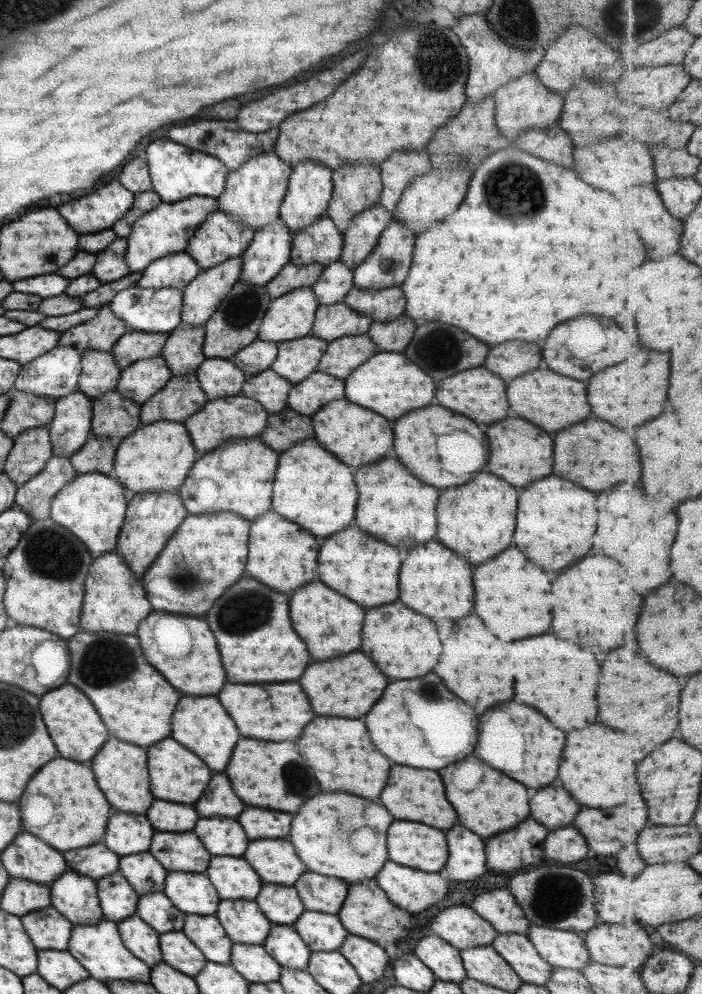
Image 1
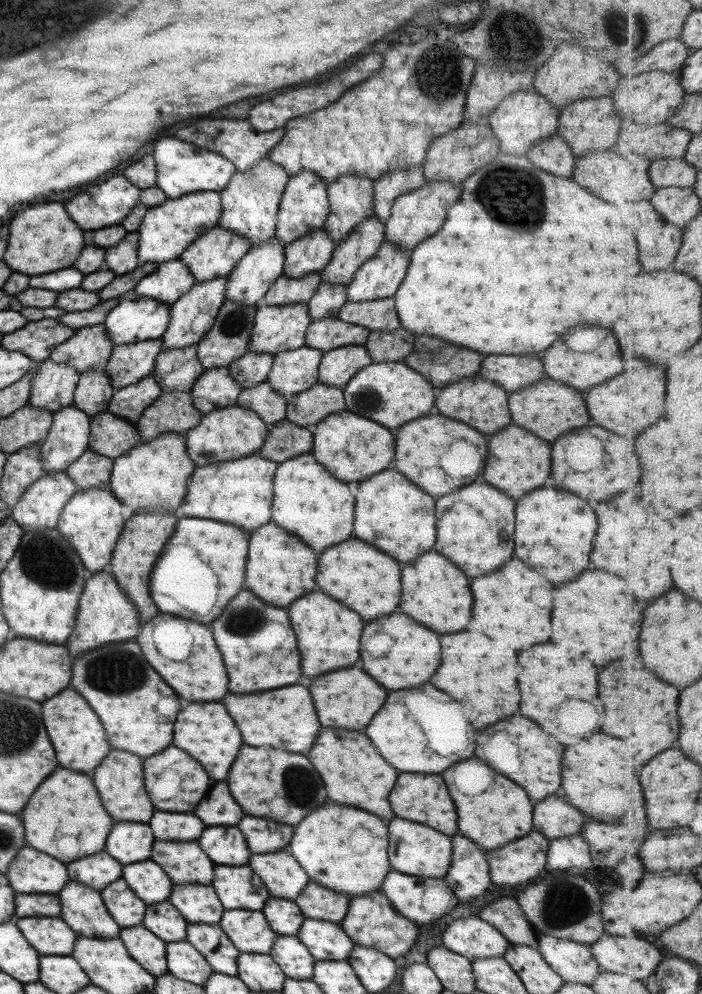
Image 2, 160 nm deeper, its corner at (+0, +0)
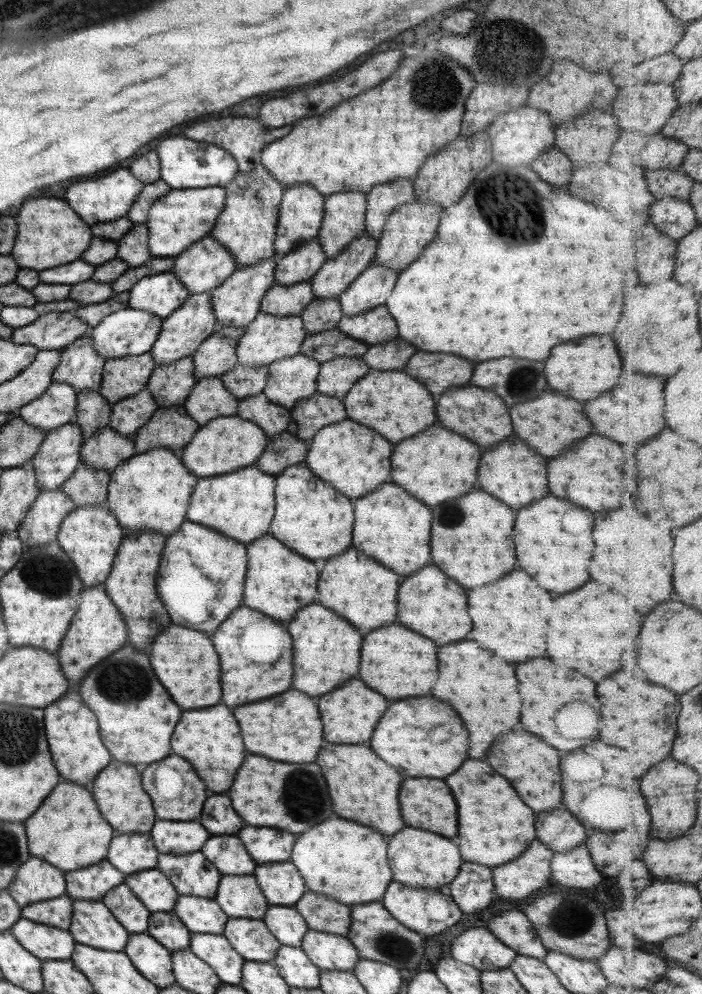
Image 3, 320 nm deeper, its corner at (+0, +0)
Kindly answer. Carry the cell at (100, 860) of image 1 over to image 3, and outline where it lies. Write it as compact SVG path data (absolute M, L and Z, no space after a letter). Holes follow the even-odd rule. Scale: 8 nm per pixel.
M107 860L64 874L65 895L72 900L100 901L109 890L123 883L124 877Z

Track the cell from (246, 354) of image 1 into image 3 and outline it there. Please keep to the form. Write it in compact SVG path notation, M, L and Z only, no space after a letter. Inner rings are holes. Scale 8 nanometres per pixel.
M235 367L220 377L220 382L235 399L241 401L262 393L267 379L267 367Z

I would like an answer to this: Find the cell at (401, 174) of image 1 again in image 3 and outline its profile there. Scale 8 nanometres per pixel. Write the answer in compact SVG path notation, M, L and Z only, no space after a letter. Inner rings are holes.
M401 178L375 185L366 194L364 232L379 240L387 217L398 207L415 201L412 181Z

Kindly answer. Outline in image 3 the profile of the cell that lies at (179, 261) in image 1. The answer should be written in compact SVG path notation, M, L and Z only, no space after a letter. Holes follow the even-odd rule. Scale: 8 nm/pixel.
M161 272L140 278L129 290L128 307L165 318L177 310L188 292L172 272Z

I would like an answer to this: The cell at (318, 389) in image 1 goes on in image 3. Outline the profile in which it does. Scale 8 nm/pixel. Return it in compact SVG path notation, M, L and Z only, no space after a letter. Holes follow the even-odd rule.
M315 392L313 397L295 403L286 432L309 445L313 436L325 425L345 419L346 412L341 401Z

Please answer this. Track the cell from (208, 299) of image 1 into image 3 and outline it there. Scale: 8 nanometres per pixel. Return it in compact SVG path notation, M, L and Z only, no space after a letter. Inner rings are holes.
M209 292L189 294L177 310L162 319L159 334L156 334L156 339L150 348L150 355L155 365L167 366L180 358L192 356L203 339L210 336L217 324L210 307L210 300Z

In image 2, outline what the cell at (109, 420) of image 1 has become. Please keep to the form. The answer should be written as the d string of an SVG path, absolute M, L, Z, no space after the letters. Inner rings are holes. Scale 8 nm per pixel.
M108 411L91 416L89 422L91 429L86 450L105 458L117 458L140 442L135 425Z

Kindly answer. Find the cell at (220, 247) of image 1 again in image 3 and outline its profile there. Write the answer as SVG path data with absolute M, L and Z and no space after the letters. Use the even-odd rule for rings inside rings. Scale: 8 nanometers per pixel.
M209 236L190 244L173 259L170 272L188 294L210 292L237 269L231 255Z

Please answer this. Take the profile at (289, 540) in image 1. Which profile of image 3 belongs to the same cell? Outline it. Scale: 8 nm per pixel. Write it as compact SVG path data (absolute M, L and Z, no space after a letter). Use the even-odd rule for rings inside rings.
M270 534L256 538L246 545L246 577L241 604L276 622L288 623L300 608L316 600L318 573L311 562L285 548Z

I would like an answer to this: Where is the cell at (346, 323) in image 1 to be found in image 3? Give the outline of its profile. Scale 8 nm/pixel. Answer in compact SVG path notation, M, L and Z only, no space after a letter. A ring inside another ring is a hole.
M332 328L306 336L299 346L299 353L316 360L321 365L321 363L339 356L360 358L365 354L368 347L367 344L349 338L338 328Z

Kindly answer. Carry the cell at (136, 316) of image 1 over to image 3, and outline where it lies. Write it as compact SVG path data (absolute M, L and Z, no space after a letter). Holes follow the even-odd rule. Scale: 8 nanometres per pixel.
M124 307L104 316L97 326L89 328L90 345L103 361L145 354L150 352L152 342L156 339L156 334L159 334L161 321L161 318L152 316L144 310Z

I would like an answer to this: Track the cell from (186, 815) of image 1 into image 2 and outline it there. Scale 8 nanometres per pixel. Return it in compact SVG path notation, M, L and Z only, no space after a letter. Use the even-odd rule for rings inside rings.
M161 810L153 811L148 825L154 838L165 842L196 841L206 827L193 814L167 814Z

